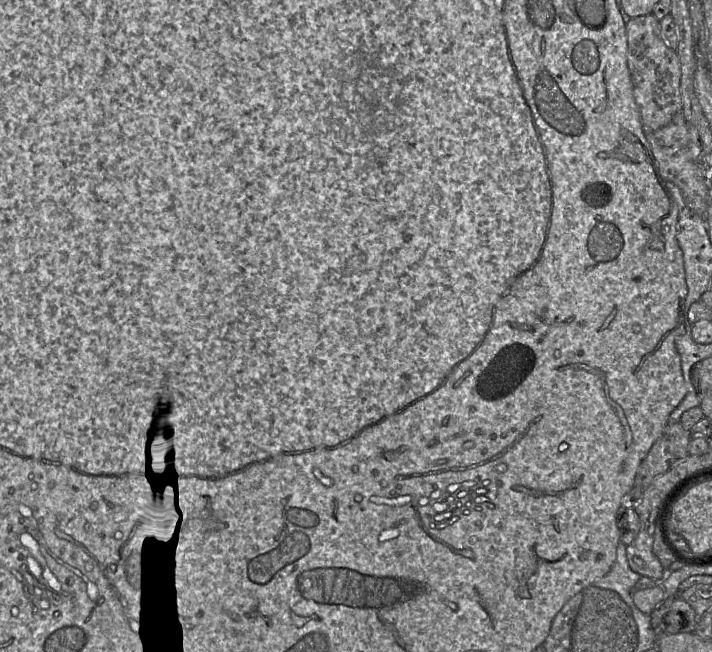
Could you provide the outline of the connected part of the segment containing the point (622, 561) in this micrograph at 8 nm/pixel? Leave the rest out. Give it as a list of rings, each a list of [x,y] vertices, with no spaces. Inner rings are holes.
[[[619,542],[616,561],[611,570],[593,585],[616,592],[627,604],[633,606],[635,605],[633,593],[636,591],[635,586],[640,577],[642,576],[634,572],[628,564],[627,545]]]

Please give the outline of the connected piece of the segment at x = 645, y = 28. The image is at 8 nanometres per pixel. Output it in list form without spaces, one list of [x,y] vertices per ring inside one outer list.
[[[653,14],[632,17],[625,24],[627,67],[633,85],[633,96],[640,113],[644,134],[668,125],[681,111],[680,61],[675,50],[664,42],[659,20]]]

